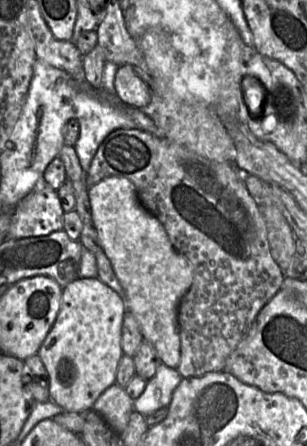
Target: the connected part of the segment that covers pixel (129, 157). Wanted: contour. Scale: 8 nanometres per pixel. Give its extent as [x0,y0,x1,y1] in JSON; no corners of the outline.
[86,129,285,378]

